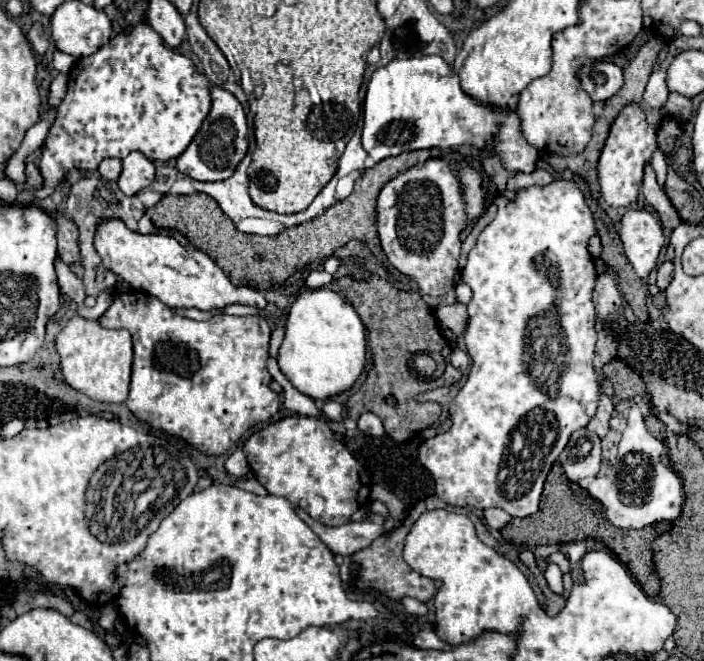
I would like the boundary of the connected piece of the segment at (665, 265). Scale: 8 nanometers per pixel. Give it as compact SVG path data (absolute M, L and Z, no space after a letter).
M666 260L666 262L662 262L662 264L658 266L658 288L660 288L660 290L664 290L664 288L670 284L670 280L672 280L672 270L674 270L674 264L672 264L670 260Z

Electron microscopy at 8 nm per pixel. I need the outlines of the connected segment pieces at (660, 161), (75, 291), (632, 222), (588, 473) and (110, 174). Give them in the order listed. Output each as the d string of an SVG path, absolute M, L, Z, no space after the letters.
M658 148L658 150L654 152L654 156L650 158L650 162L652 162L654 170L656 170L656 180L658 180L658 184L664 186L664 180L666 180L666 160L664 160L664 152Z
M56 256L56 274L58 274L58 282L60 282L60 288L62 292L66 292L74 302L78 302L78 308L82 308L84 304L84 286L82 286L82 280L76 278L70 270L70 266L60 258Z
M628 210L620 222L624 252L640 278L648 278L664 246L660 220L646 210Z
M578 428L558 460L570 482L594 478L600 470L600 438L588 428Z
M106 158L106 160L100 162L98 172L106 180L118 180L118 176L122 172L122 162L118 158Z

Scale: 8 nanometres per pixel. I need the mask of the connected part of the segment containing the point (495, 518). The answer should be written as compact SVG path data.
M488 508L488 510L484 510L484 518L486 518L488 528L492 528L492 530L502 530L512 520L512 516L506 514L502 508Z

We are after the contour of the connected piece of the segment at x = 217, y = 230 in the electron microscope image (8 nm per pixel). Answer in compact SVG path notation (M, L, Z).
M414 150L404 152L394 158L386 158L378 162L374 168L366 170L354 184L354 192L346 198L330 206L322 216L286 228L278 236L254 236L238 232L232 220L222 212L218 202L206 194L190 194L190 196L172 196L166 194L162 200L146 210L146 216L152 220L156 228L174 228L188 236L188 240L202 252L206 252L216 264L226 272L234 286L248 286L254 290L274 290L280 288L298 268L304 268L316 258L328 258L350 240L362 240L370 246L374 254L382 256L378 226L376 226L376 198L386 182L396 178L400 172L406 172L418 162L424 162L432 156L430 150Z

